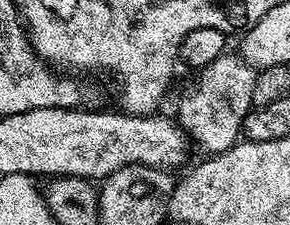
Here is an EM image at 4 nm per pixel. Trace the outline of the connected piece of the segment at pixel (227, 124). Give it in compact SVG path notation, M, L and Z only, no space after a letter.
M237 54L221 55L212 65L197 72L198 80L190 92L178 103L176 122L186 132L187 140L207 156L221 155L239 142L242 123L252 109L252 85L256 85L258 71Z

